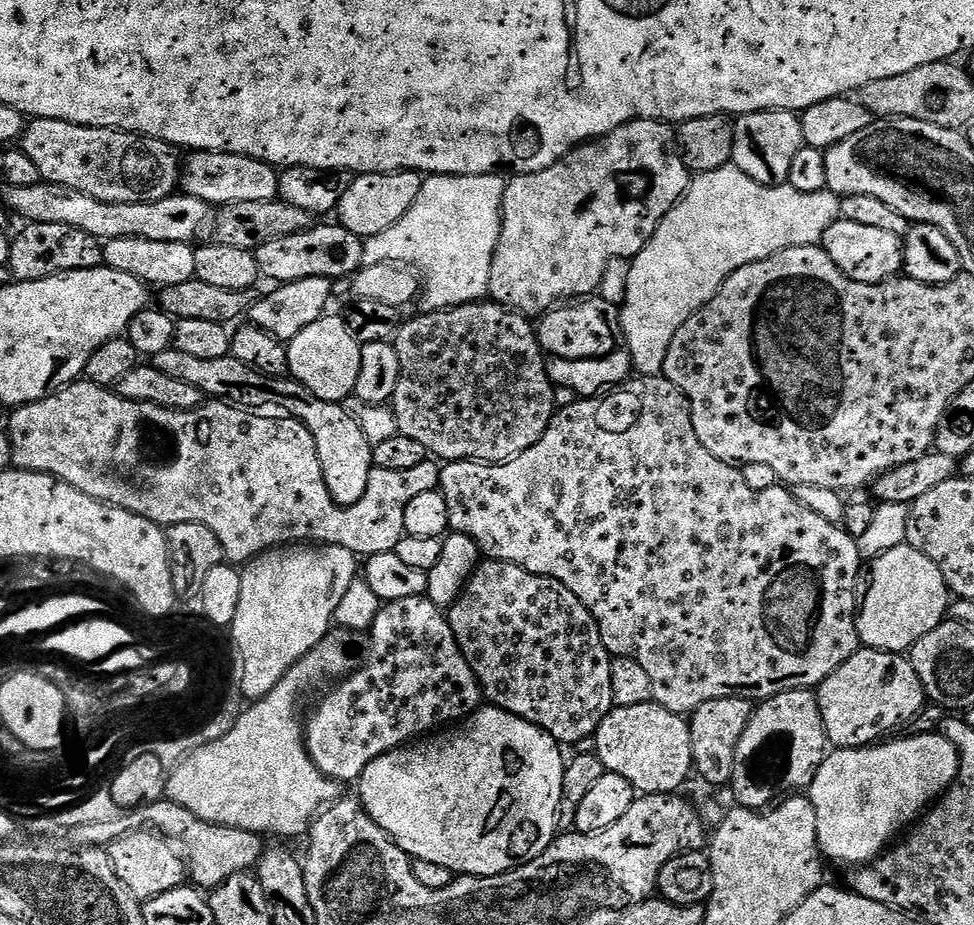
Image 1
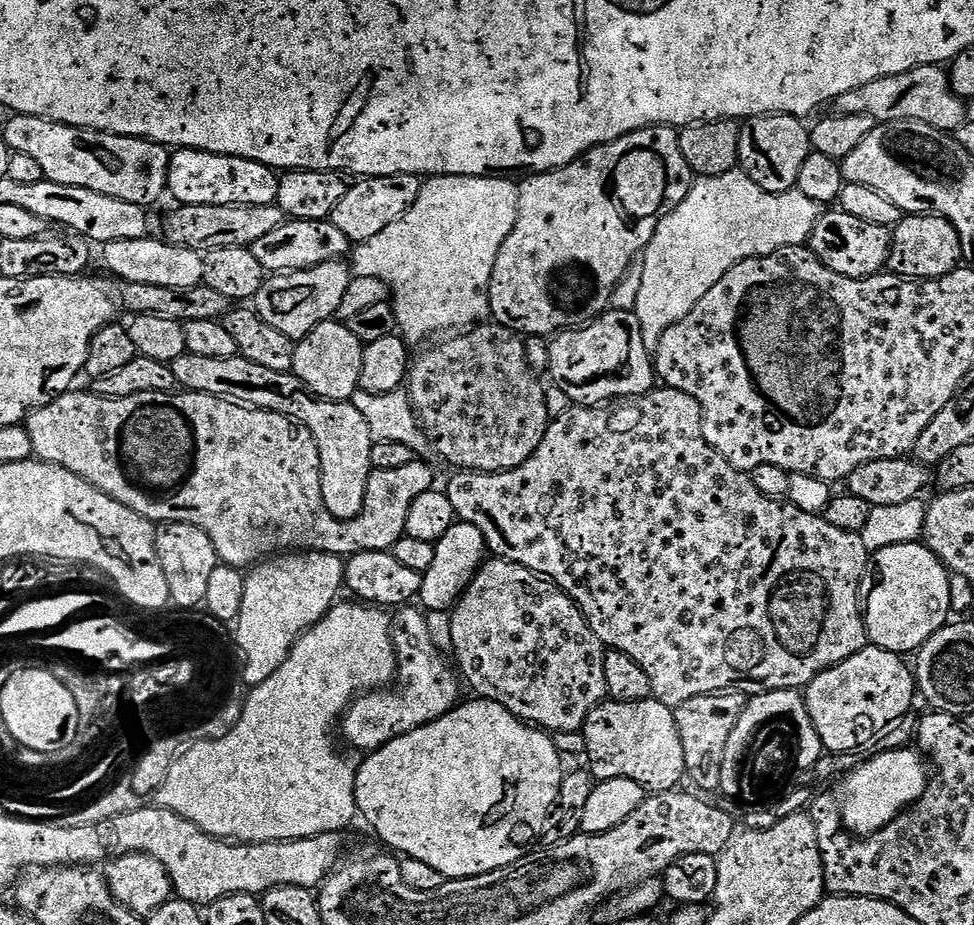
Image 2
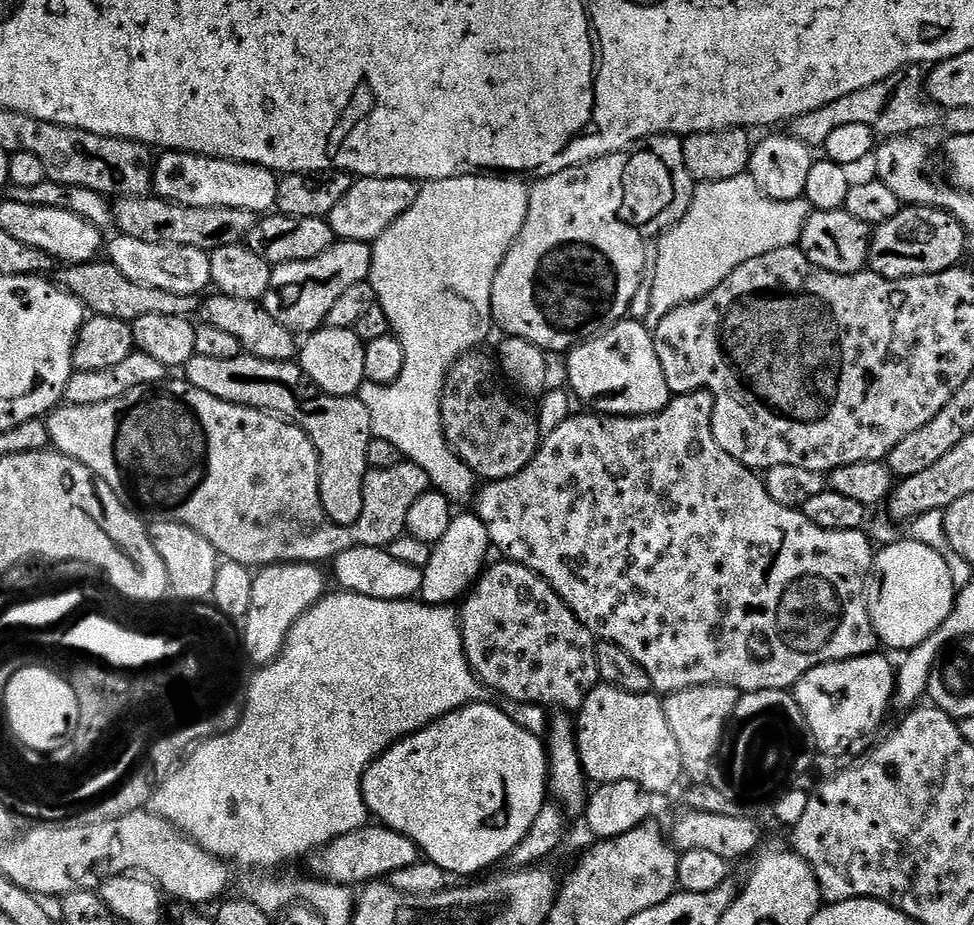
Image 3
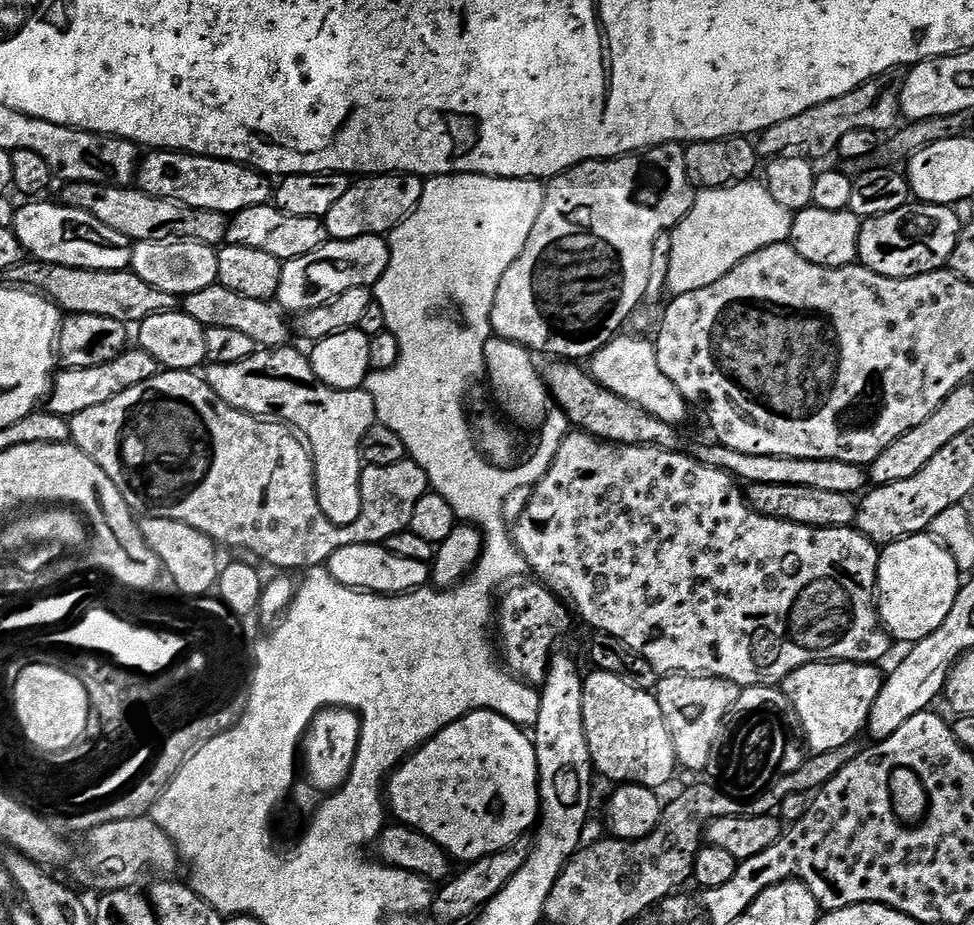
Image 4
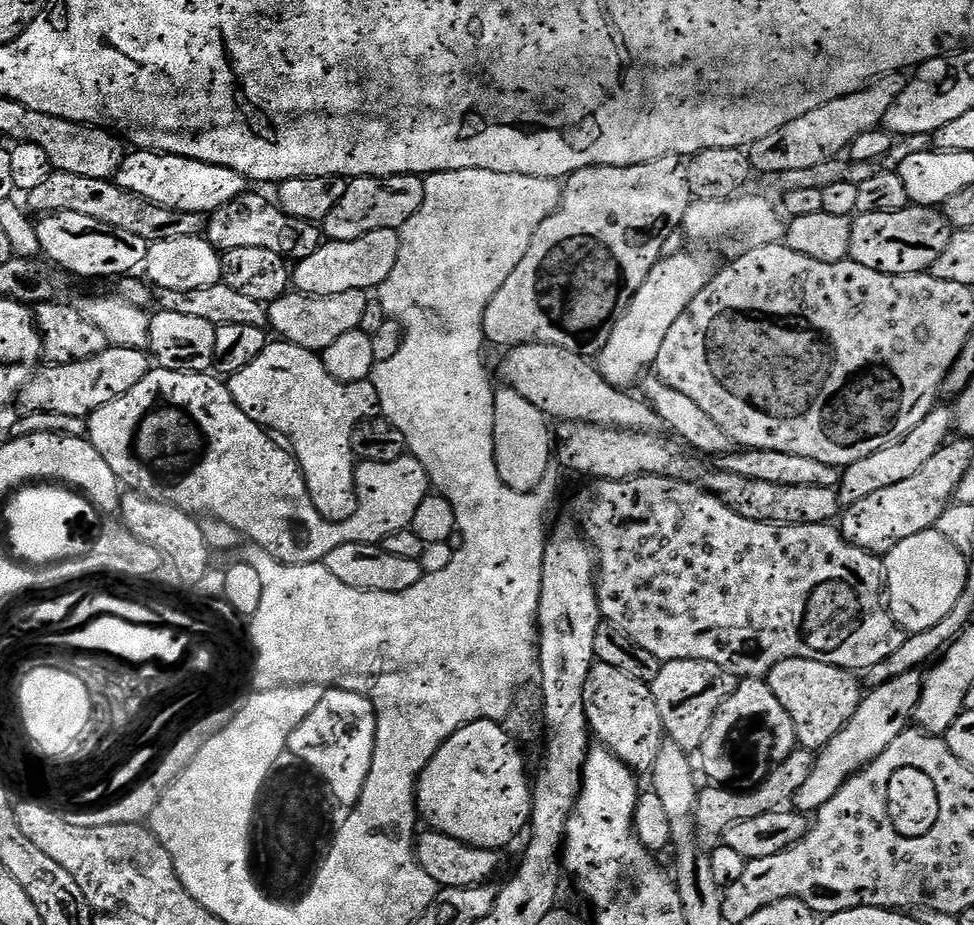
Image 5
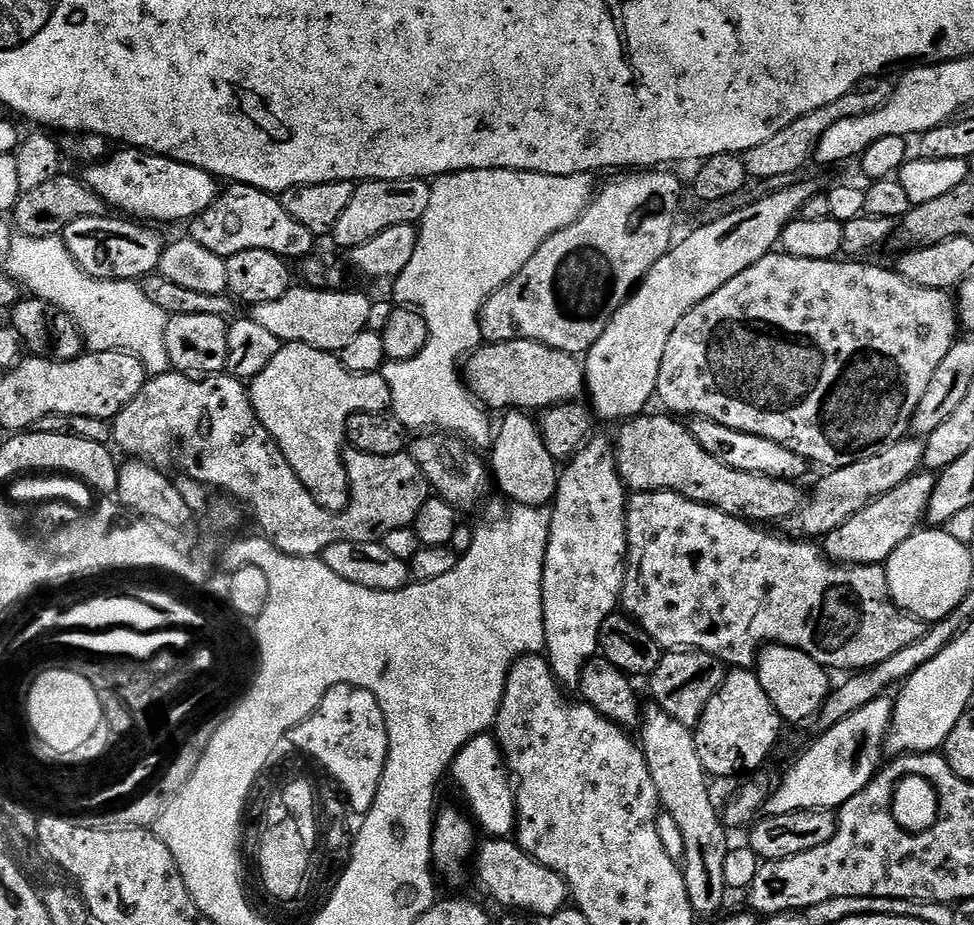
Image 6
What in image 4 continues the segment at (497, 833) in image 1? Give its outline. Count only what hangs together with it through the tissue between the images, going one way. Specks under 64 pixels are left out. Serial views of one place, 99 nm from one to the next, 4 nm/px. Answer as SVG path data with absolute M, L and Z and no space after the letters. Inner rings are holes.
M471 712L413 752L386 781L386 804L399 823L438 842L453 861L492 856L521 839L540 815L540 775L533 737L497 712Z

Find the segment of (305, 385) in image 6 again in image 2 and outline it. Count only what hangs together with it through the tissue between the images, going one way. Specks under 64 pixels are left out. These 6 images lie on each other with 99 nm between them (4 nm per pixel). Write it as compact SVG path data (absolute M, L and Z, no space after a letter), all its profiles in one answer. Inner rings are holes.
M186 354L171 366L176 383L183 391L210 394L267 412L277 412L306 426L318 446L326 510L339 520L352 520L363 510L373 469L370 450L374 441L370 426L366 426L366 418L362 418L362 410L347 400L315 396L292 372L266 370L266 366L258 366L239 354L234 358L198 358Z

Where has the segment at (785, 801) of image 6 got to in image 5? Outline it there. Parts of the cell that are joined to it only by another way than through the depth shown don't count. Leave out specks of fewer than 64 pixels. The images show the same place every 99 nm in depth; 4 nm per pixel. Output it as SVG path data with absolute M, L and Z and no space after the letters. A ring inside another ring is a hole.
M919 671L907 672L890 682L875 685L871 689L872 693L869 696L867 693L861 699L858 710L844 729L834 734L825 748L819 749L810 778L806 778L802 790L795 794L795 811L815 814L819 808L826 806L826 802L830 802L830 798L834 798L834 794L838 794L838 790L842 790L850 777L878 758L878 754L882 754L882 750L886 750L890 742L894 742L894 738L898 738L898 734L902 734L913 723L923 689L924 681Z

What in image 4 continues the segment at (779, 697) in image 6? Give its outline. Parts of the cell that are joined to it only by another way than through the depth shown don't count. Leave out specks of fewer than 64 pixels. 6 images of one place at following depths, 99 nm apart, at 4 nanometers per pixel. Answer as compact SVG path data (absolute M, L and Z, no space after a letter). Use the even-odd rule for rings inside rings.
M838 660L807 664L785 678L782 691L794 706L798 728L802 736L804 732L809 753L826 754L826 750L838 750L865 735L874 702L878 702L878 694L884 685L880 670L874 664L851 664L849 660Z

